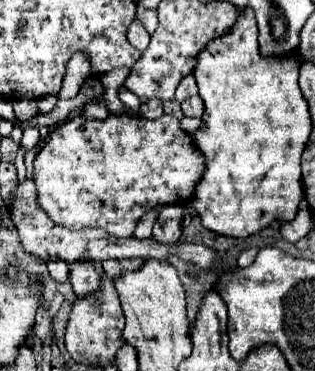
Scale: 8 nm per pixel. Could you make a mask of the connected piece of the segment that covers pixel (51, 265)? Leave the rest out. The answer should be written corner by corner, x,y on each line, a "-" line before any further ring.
49,260
47,268
49,268
51,278
55,278
57,282
65,282
69,278
69,266
61,260

